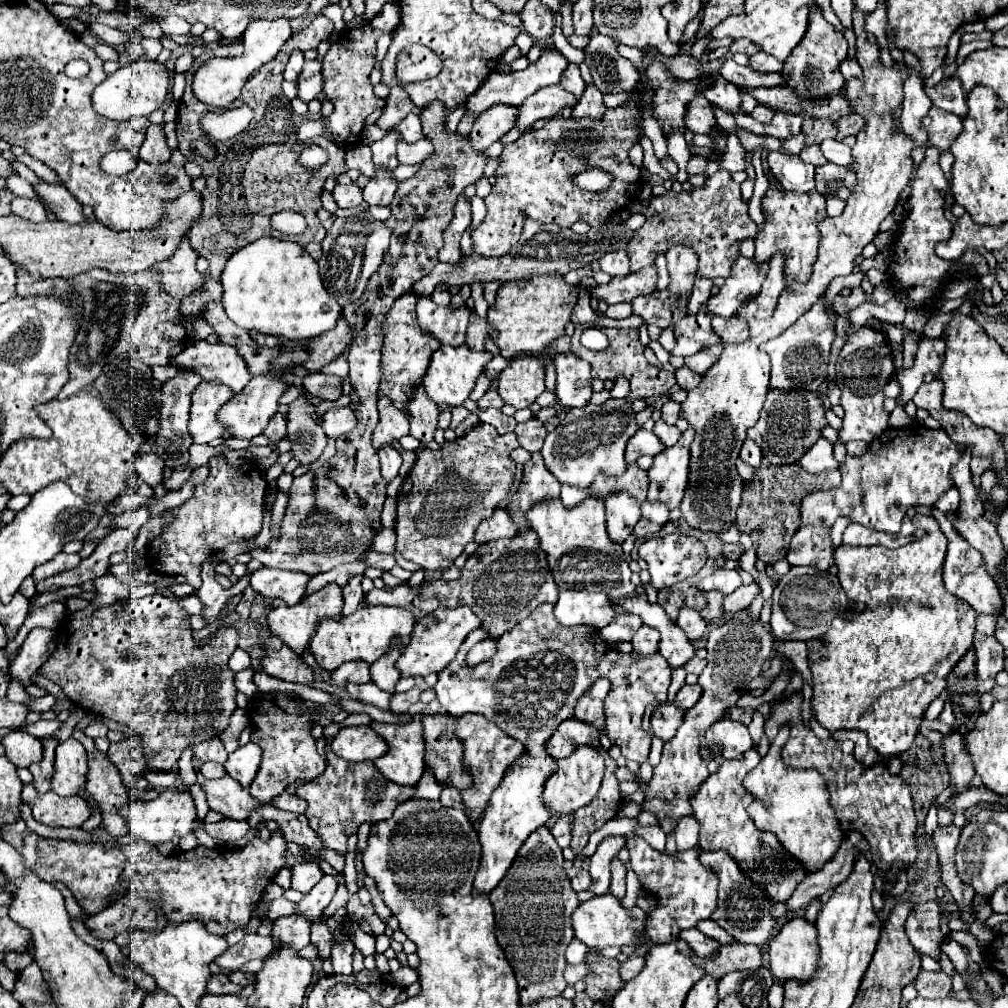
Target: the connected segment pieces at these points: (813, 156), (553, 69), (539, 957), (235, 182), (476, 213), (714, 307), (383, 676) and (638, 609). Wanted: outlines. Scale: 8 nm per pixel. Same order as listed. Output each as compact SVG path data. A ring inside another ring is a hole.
M808 147L808 149L802 149L800 151L800 159L804 163L812 163L812 165L824 165L824 157L820 153L820 147Z
M546 49L540 59L536 63L530 63L524 71L514 71L514 73L492 73L492 77L488 77L488 81L484 81L484 85L468 99L468 111L474 111L476 115L482 113L484 109L488 109L494 103L506 103L506 105L520 105L528 95L536 93L536 89L548 87L548 85L558 85L560 83L560 75L564 73L564 69L568 67L568 59L556 51L556 49Z
M546 825L524 841L512 869L490 893L490 901L496 911L496 939L516 973L520 1001L528 1005L542 997L562 995L568 985L562 977L566 969L564 951L574 939L570 917L578 899L564 869L562 849Z
M322 15L314 17L310 21L310 25L302 31L298 31L296 35L290 37L290 41L280 49L280 53L276 55L276 59L272 59L270 63L262 65L258 71L254 71L250 77L248 77L248 87L244 91L244 103L248 103L252 109L254 109L254 119L250 123L250 127L240 133L238 137L230 139L230 141L224 141L224 143L216 143L214 149L216 149L216 159L214 161L206 161L202 157L196 157L196 161L200 163L202 171L204 171L204 177L206 177L206 189L202 193L204 197L204 207L202 207L202 219L198 225L192 227L188 239L190 239L190 245L192 249L196 249L196 253L204 259L208 259L210 263L210 273L212 277L220 277L224 265L226 265L226 259L236 251L236 249L242 249L244 245L256 241L258 237L262 235L274 235L274 237L284 237L284 239L292 239L300 245L308 245L310 241L314 243L322 243L324 235L326 235L326 229L320 225L318 217L316 217L316 211L322 207L320 205L320 191L322 191L322 175L318 173L310 173L306 171L302 165L300 165L300 153L306 145L310 145L312 141L308 143L298 143L296 141L296 129L308 121L308 119L318 119L318 117L304 117L304 115L296 115L290 107L290 101L284 97L282 93L282 75L284 75L284 67L288 63L288 57L290 57L290 51L292 49L312 49L312 47L318 47L318 43L322 39L328 39L330 33L334 29L334 23L330 19L322 19ZM282 209L298 209L300 215L304 215L308 227L304 233L300 235L282 235L278 231L274 231L272 223L270 223L270 217Z
M474 195L470 203L472 203L472 229L476 229L486 215L486 207L484 207L484 199L480 199L478 195Z
M738 257L732 263L732 273L726 283L720 287L718 295L712 295L706 303L708 313L720 317L732 317L738 313L738 307L744 303L746 297L760 293L760 287L768 275L768 263L756 263L756 259Z
M392 645L392 649L384 657L380 657L380 661L372 663L372 671L370 671L372 681L388 693L396 693L394 687L400 679L400 673L396 673L396 659L398 657L400 657L400 649L398 649L398 645Z
M588 497L570 509L564 507L560 499L540 501L540 505L532 505L528 511L528 523L540 537L540 545L548 555L552 577L560 589L604 591L624 609L636 613L646 625L660 631L662 639L658 653L668 661L670 669L684 667L694 657L694 645L688 641L684 631L666 617L664 609L660 605L650 605L646 595L636 595L636 587L630 581L632 571L624 559L622 547L616 545L616 541L612 541L606 533L604 501L600 497Z

